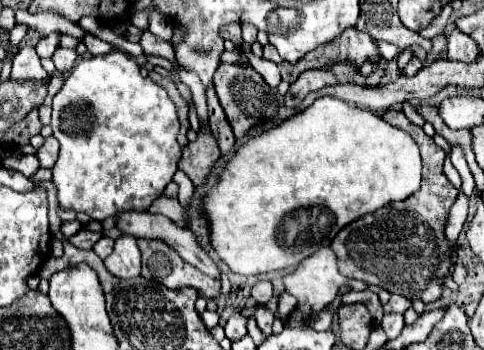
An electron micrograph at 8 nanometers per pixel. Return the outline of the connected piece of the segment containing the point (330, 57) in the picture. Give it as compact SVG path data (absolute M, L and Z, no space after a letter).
M349 27L339 37L329 41L327 45L319 45L319 49L313 49L311 53L307 53L307 57L303 57L295 65L283 61L273 45L263 47L263 57L269 61L275 61L279 65L283 81L293 83L299 77L299 73L303 73L307 69L317 69L317 67L329 67L333 61L345 61L347 59L347 61L353 61L355 65L361 67L365 59L377 61L379 51L377 51L369 33L363 33L355 27Z

